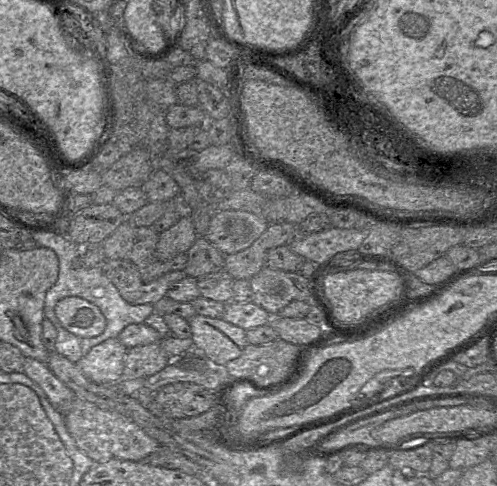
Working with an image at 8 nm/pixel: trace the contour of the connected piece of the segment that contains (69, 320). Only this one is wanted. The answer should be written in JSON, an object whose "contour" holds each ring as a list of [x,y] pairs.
{"contour":[[[65,297],[57,302],[54,311],[60,324],[79,338],[95,337],[105,330],[103,313],[84,298]]]}

